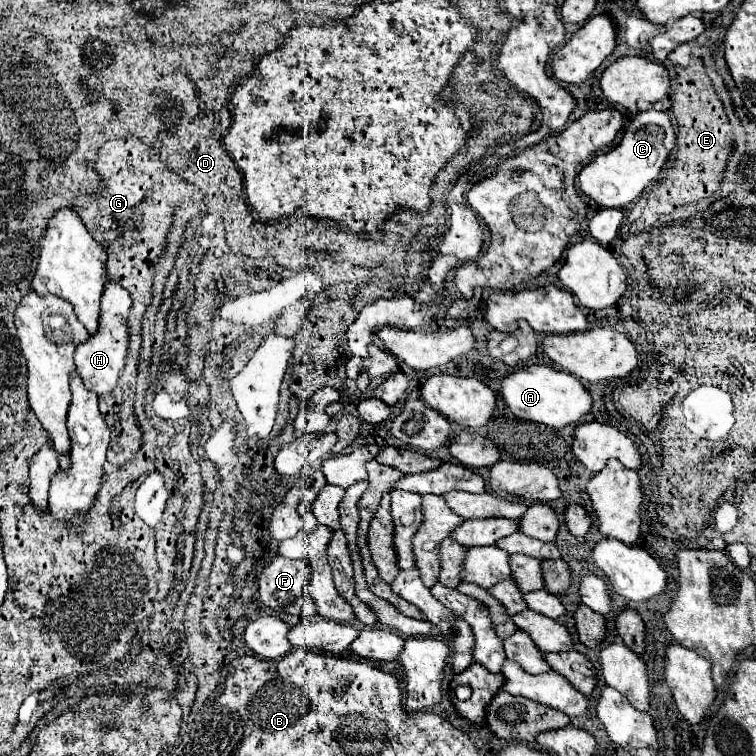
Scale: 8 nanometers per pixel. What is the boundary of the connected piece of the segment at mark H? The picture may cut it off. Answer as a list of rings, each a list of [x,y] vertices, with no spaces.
[[[105,281],[105,289],[103,289],[103,297],[101,297],[99,327],[97,327],[97,331],[93,335],[89,335],[89,339],[83,345],[77,345],[77,349],[73,353],[77,373],[81,375],[87,389],[95,391],[97,395],[105,395],[115,387],[115,383],[117,383],[117,379],[121,375],[121,369],[125,365],[127,345],[129,345],[129,335],[127,335],[129,309],[131,309],[129,291],[125,291],[119,283]]]

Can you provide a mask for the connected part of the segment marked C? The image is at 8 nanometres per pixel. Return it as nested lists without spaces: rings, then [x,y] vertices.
[[[645,101],[637,103],[637,107],[639,113],[627,123],[619,145],[603,155],[597,155],[577,175],[579,191],[601,207],[623,207],[637,199],[649,183],[657,181],[667,155],[675,147],[675,131],[669,117],[663,111],[655,111],[653,105]]]

